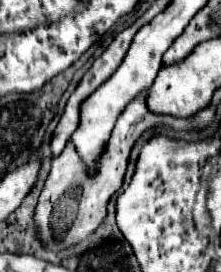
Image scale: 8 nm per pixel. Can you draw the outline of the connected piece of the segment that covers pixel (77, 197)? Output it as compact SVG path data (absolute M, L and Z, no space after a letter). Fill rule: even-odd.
M150 90L142 92L142 96L138 96L138 100L132 100L126 106L126 110L122 112L122 116L118 118L114 132L110 134L110 140L106 142L106 148L102 150L102 160L98 160L98 176L86 176L86 164L82 164L82 158L78 156L78 152L74 152L74 144L68 144L62 150L62 154L58 158L54 158L52 172L38 198L36 212L74 212L74 220L72 220L72 226L66 228L66 236L58 236L58 244L62 244L62 248L72 248L74 244L82 242L104 220L110 196L116 190L120 190L120 186L122 186L126 162L128 162L128 156L132 150L130 148L130 124L160 124L160 118L172 118L166 114L158 116L158 114L150 112L146 108L148 94L150 94Z

